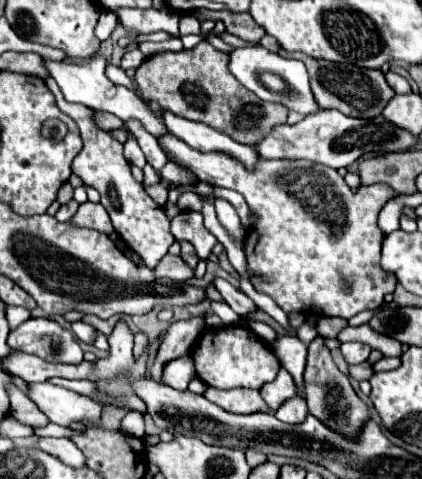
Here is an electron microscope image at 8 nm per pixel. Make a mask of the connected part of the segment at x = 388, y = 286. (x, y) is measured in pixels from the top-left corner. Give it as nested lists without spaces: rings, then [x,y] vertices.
[[[172,134],[160,136],[158,140],[162,148],[170,150],[172,156],[184,162],[202,182],[236,190],[246,198],[250,212],[256,216],[254,232],[258,232],[254,250],[246,250],[250,282],[258,292],[268,294],[284,312],[340,316],[348,320],[358,312],[380,308],[384,304],[384,296],[394,292],[396,278],[384,272],[380,266],[380,248],[384,232],[378,228],[376,222],[384,204],[398,196],[398,192],[394,192],[388,184],[360,186],[354,192],[334,168],[314,164],[308,160],[260,160],[252,170],[248,170],[240,160],[228,154],[198,152],[174,138]]]

